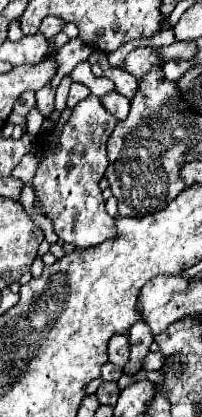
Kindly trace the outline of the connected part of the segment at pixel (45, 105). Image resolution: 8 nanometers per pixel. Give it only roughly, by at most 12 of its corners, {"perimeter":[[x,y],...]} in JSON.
{"perimeter":[[50,84],[36,92],[38,110],[44,116],[54,110]]}

